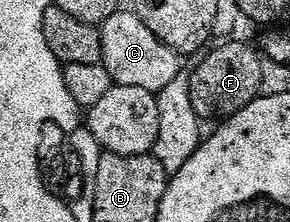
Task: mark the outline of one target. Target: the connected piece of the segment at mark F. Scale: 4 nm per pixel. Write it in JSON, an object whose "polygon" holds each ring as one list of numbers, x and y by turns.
{"polygon":[[238,39,219,45,222,45,219,49,211,48,201,58,203,61,195,68,193,67,191,72,193,110,206,123,214,120,217,122,219,119,236,115,236,111,248,107,248,103,252,103,263,92,262,65,264,66,264,61,259,50,255,46,253,49,250,45,241,45]]}

